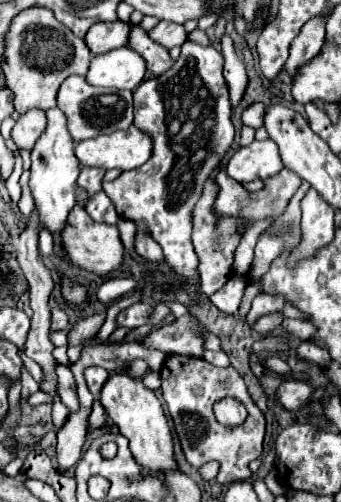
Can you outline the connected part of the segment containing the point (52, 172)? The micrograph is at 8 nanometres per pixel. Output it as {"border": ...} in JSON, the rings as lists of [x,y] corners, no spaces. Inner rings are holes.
{"border":[[[56,107],[52,111],[46,111],[48,127],[44,135],[36,141],[32,149],[32,167],[30,167],[30,193],[34,197],[34,205],[40,217],[40,227],[48,229],[54,237],[54,255],[60,259],[68,259],[62,247],[62,229],[66,227],[66,217],[74,207],[74,187],[80,173],[80,163],[74,155],[74,143],[72,137],[66,131],[66,119],[64,113],[60,113]]]}

